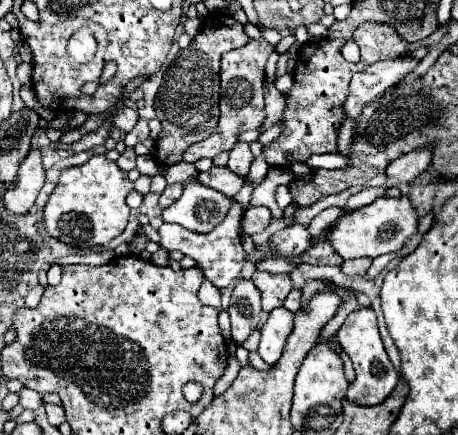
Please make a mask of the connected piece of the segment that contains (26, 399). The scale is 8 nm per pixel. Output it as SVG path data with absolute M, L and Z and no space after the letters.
M23 388L23 390L19 392L19 404L21 404L23 408L37 410L37 408L39 408L39 402L43 402L43 400L41 400L41 394L37 394L35 390Z

